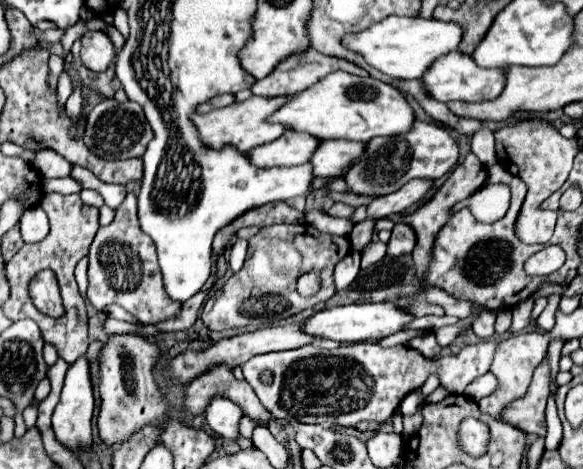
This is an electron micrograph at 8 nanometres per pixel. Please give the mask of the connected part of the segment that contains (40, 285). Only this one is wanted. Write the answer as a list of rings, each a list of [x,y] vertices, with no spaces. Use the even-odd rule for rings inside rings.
[[[41,270],[39,274],[35,274],[35,278],[31,280],[31,300],[35,306],[39,306],[39,310],[51,318],[59,318],[63,316],[63,304],[61,304],[61,296],[59,296],[59,286],[55,280],[55,274],[51,270]]]

